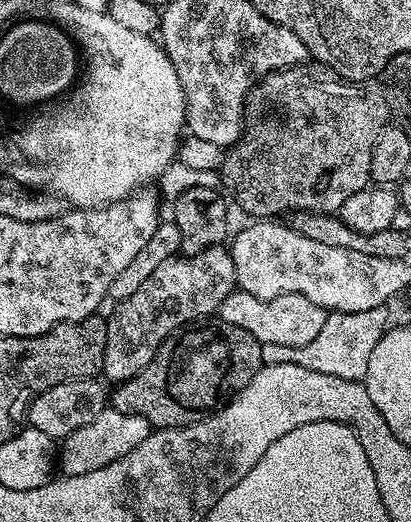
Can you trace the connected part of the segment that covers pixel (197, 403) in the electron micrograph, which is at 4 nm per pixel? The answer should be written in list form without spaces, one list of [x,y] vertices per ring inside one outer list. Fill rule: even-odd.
[[[224,324],[222,330],[224,331],[224,341],[220,344],[220,352],[218,349],[212,348],[205,356],[203,350],[200,349],[204,344],[203,338],[196,332],[185,331],[179,337],[179,339],[181,338],[180,344],[174,345],[175,343],[173,343],[167,349],[169,352],[165,360],[163,358],[152,360],[141,372],[134,374],[134,378],[124,380],[111,389],[111,407],[117,408],[122,414],[138,414],[142,418],[146,418],[156,430],[184,428],[187,424],[205,420],[207,416],[217,412],[224,407],[227,401],[232,399],[235,393],[241,392],[250,382],[250,378],[254,378],[254,374],[258,374],[258,370],[262,367],[261,344],[258,342],[258,338],[254,338],[254,334],[246,334],[246,330],[238,330],[238,326],[229,324]],[[203,360],[208,364],[213,364],[213,382],[228,384],[229,389],[222,389],[221,397],[183,396],[182,393],[176,392],[176,387],[184,379],[196,380],[203,374],[204,368],[200,365]]]

